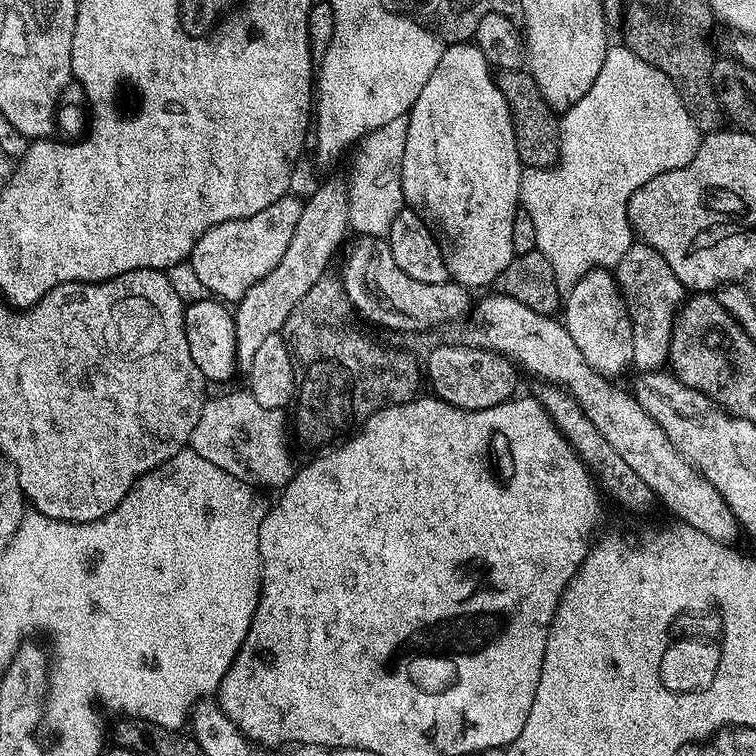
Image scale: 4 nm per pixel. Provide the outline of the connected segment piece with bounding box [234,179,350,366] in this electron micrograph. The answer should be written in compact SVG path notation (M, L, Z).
M343 179L328 180L318 185L312 197L304 200L302 218L298 218L294 238L290 238L290 246L286 246L282 262L278 262L266 278L254 282L243 298L235 301L237 365L252 365L254 354L262 347L265 338L283 333L286 318L290 318L294 306L298 306L298 302L302 302L302 298L306 298L309 290L329 271L332 255L339 250L344 235L350 232L349 218L350 198Z

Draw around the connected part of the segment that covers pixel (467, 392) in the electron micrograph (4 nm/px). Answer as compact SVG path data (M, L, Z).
M459 342L434 349L428 356L428 368L426 364L426 380L432 383L431 391L435 396L466 410L486 410L513 399L518 392L516 372L517 365L508 357L488 348L474 348Z

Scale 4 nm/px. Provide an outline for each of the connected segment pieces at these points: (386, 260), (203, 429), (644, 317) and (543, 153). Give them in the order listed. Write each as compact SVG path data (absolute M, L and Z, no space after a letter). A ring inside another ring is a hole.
M357 235L355 239L344 260L342 283L349 303L372 323L396 332L418 332L469 315L469 289L451 278L446 282L418 282L418 278L410 278L410 274L394 262L394 254L381 237Z
M251 391L228 392L225 396L205 399L198 426L190 441L191 451L202 454L206 462L222 466L226 474L234 474L242 482L257 489L283 489L291 482L294 475L292 456L288 453L290 436L284 433L286 416L279 408L261 406L252 396Z
M633 242L630 250L622 254L622 258L616 263L614 269L616 282L620 286L620 292L624 295L624 301L628 303L628 313L632 319L634 330L634 358L632 364L640 370L660 370L669 363L668 351L672 345L672 325L676 323L677 315L686 299L686 289L683 282L674 274L674 270L668 264L668 259L647 242Z
M504 70L496 76L496 85L502 90L512 111L512 125L518 142L521 165L529 168L550 168L560 158L560 116L551 108L531 72Z

